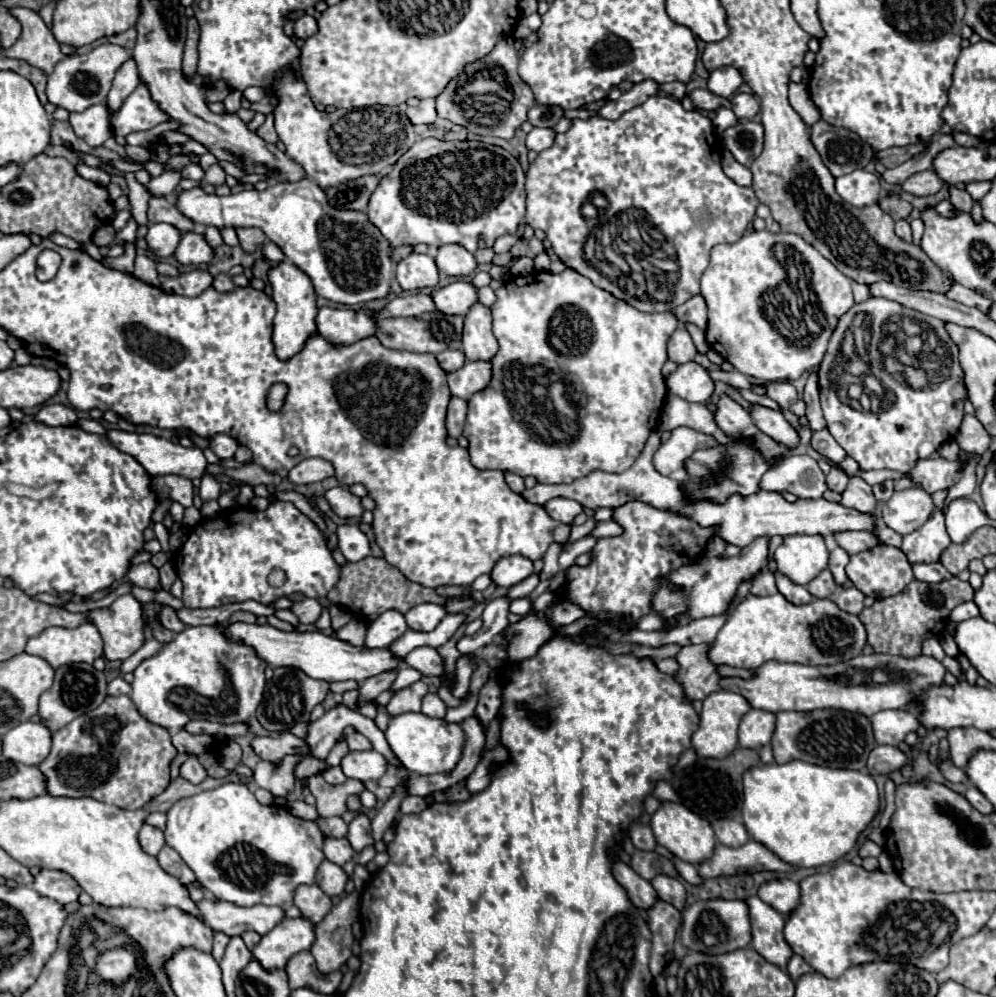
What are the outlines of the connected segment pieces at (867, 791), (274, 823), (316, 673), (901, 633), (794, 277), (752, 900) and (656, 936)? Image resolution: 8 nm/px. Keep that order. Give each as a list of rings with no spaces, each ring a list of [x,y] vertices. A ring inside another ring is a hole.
[[[800,759],[788,763],[768,763],[750,767],[744,773],[744,801],[742,819],[750,837],[766,845],[776,857],[794,867],[830,865],[844,857],[856,843],[858,835],[878,813],[878,789],[874,779],[862,771],[830,769],[812,765]]]
[[[224,783],[214,791],[204,791],[192,797],[176,801],[168,813],[166,825],[166,843],[184,859],[184,863],[194,871],[196,879],[206,891],[216,899],[232,901],[236,905],[290,905],[294,889],[302,883],[312,885],[314,875],[324,861],[322,843],[324,835],[320,833],[314,821],[300,819],[280,805],[260,805],[244,783]]]
[[[232,623],[228,625],[226,633],[234,641],[244,641],[246,645],[254,647],[258,657],[262,657],[272,667],[296,667],[302,669],[312,679],[324,679],[324,681],[364,681],[368,677],[388,673],[398,669],[404,659],[396,657],[390,649],[366,649],[366,647],[354,647],[334,635],[324,635],[320,631],[300,633],[300,631],[280,631],[270,625],[248,625],[248,623]]]
[[[950,577],[936,585],[912,581],[902,593],[894,597],[878,599],[872,607],[866,607],[858,617],[868,631],[868,643],[874,647],[874,653],[890,653],[906,659],[922,655],[922,641],[928,637],[940,637],[950,619],[950,611],[974,599],[974,589],[968,581]]]
[[[766,229],[748,231],[740,241],[712,249],[710,265],[702,275],[702,297],[708,305],[706,339],[710,347],[740,373],[762,383],[794,381],[818,367],[840,315],[854,305],[850,279],[812,245],[794,233],[770,233]]]
[[[748,897],[746,905],[750,909],[752,949],[772,965],[786,969],[788,959],[792,957],[792,949],[786,945],[782,937],[784,917],[758,897]]]
[[[658,899],[648,911],[648,927],[652,931],[652,953],[650,953],[650,973],[656,977],[662,973],[666,963],[658,963],[658,949],[670,951],[676,939],[676,931],[682,923],[682,915],[670,903]]]

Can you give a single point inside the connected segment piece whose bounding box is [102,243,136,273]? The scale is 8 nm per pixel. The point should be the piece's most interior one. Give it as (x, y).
(125, 262)

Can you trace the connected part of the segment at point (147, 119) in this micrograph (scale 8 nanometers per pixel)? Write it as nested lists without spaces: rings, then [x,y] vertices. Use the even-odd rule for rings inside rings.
[[[140,83],[120,105],[118,111],[108,109],[110,127],[114,135],[126,137],[134,131],[146,131],[152,129],[164,121],[170,121],[168,113],[160,109],[160,105],[152,99],[150,89],[146,83]]]

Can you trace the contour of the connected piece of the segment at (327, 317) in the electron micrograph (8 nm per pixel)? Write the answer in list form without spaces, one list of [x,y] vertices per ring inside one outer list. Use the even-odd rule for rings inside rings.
[[[322,307],[316,317],[318,333],[326,337],[334,347],[352,345],[360,339],[374,335],[374,319],[368,311],[354,311],[354,309],[332,309]]]

